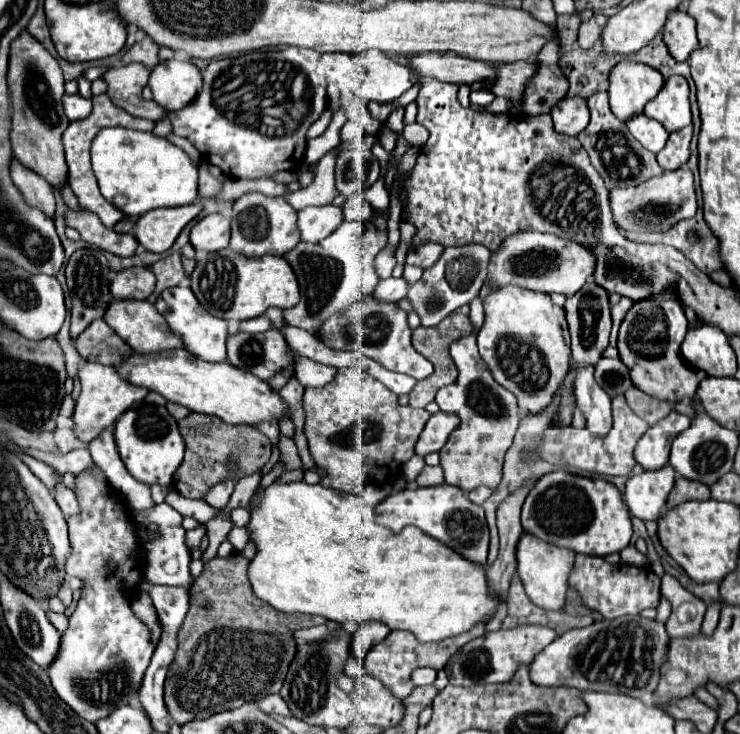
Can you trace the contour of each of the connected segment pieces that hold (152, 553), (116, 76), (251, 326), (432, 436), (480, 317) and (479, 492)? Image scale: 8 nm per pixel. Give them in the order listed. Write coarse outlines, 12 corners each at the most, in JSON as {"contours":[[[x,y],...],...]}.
{"contours":[[[167,503],[133,511],[137,525],[159,525],[145,545],[145,579],[191,585],[183,517]],[[111,67],[101,79],[117,107],[157,123],[167,113],[143,99],[149,69]],[[263,315],[239,323],[239,331],[261,333],[269,329]],[[457,413],[431,415],[417,441],[417,455],[441,451],[461,425]],[[473,299],[471,307],[471,325],[475,333],[485,323],[485,311],[481,299]],[[477,487],[469,491],[473,503],[483,505],[491,497],[493,489]]]}

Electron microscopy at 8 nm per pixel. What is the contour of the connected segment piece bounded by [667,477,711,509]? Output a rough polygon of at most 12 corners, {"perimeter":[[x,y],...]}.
{"perimeter":[[677,477],[667,509],[685,501],[707,501],[711,491],[703,483]]}

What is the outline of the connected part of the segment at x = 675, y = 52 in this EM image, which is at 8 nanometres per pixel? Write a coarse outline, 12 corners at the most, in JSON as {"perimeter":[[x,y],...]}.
{"perimeter":[[671,11],[663,27],[669,53],[685,61],[697,49],[697,21]]}

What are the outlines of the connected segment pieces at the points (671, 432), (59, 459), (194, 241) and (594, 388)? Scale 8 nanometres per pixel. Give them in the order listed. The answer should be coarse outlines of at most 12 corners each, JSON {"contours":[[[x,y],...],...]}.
{"contours":[[[677,411],[637,441],[635,461],[665,467],[673,439],[689,419]],[[89,449],[45,455],[57,471],[73,475],[93,467]],[[221,213],[199,219],[191,229],[197,251],[229,245],[229,219]],[[593,367],[577,373],[577,407],[587,431],[607,437],[611,399],[595,381]]]}

